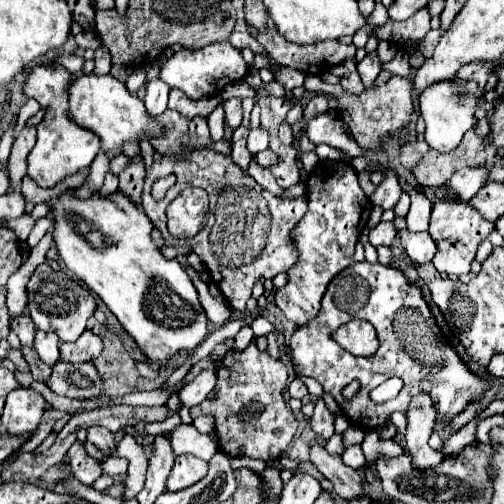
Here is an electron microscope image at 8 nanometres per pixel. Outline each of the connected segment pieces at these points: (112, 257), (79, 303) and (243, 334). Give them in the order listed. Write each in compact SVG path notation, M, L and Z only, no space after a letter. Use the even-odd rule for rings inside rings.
M113 192L107 198L99 198L93 194L89 200L77 200L71 194L61 194L53 204L53 236L59 250L59 258L65 262L67 270L73 272L79 280L83 280L117 316L127 334L135 340L139 350L147 360L163 362L175 356L181 350L195 350L207 338L207 314L199 302L197 290L189 280L187 272L177 260L165 260L159 248L151 242L153 222L147 218L143 210L139 210L129 198L119 192ZM87 232L101 232L103 244L101 248L93 248L85 238Z
M41 264L33 272L33 276L29 278L29 284L27 284L27 294L29 294L27 308L33 318L35 328L41 332L57 334L61 342L77 340L85 330L85 322L97 308L95 298L79 282L75 282L65 272L55 272L49 264Z
M249 327L249 329L241 329L234 338L235 348L244 350L253 339L254 335L251 327Z

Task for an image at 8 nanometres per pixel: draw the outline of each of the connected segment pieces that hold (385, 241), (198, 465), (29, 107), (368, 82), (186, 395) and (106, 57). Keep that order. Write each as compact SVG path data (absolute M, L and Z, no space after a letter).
M381 222L377 228L371 230L369 234L369 242L373 246L391 246L391 242L397 236L397 228L393 222Z
M177 456L171 476L167 480L167 490L177 492L183 488L189 488L191 484L205 478L207 470L209 470L209 462L205 462L197 456Z
M33 98L28 99L26 103L27 104L25 104L19 111L18 119L14 128L15 135L18 135L22 131L27 119L34 116L41 108L37 100Z
M367 54L361 62L357 62L357 72L365 88L375 88L375 78L381 72L381 60L377 58L377 54Z
M209 368L209 370L203 370L193 382L189 382L179 390L179 400L187 408L197 406L209 396L213 388L215 388L215 370Z
M101 45L98 49L96 49L94 63L94 74L105 75L110 73L113 64L110 53L104 45Z

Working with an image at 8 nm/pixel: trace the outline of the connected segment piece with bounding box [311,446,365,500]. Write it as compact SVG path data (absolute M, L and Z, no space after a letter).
M313 446L311 448L311 462L317 466L317 470L333 482L335 492L345 498L345 500L355 500L355 498L363 498L365 496L365 488L363 488L363 476L343 464L341 456L331 456L325 452L325 448L321 446Z

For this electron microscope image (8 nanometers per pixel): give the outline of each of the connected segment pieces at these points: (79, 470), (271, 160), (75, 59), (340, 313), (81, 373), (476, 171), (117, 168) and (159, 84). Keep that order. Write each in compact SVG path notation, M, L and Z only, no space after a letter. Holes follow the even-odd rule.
M76 441L68 450L73 477L81 483L90 486L102 474L101 462L88 456L84 449L84 443Z
M270 148L258 152L254 155L254 158L259 165L265 168L274 166L277 163L277 155Z
M59 56L57 62L61 66L65 66L69 72L73 72L77 76L83 76L83 62L85 62L83 58L79 58L79 56Z
M355 262L339 272L323 296L319 314L293 332L289 344L285 346L285 354L293 370L319 380L323 390L337 400L349 424L361 430L383 428L393 412L407 414L411 398L419 394L427 394L431 398L437 420L449 420L465 410L471 400L491 388L491 378L475 374L463 358L459 358L459 352L441 336L441 328L437 328L435 316L425 302L421 288L401 270L383 264ZM351 318L363 318L375 326L379 350L373 356L353 356L331 338L331 334L345 322L351 322ZM391 376L399 376L405 382L403 390L395 400L373 404L369 392ZM351 380L359 380L361 390L347 402L341 396L341 390Z
M55 364L51 378L49 378L49 388L55 394L63 394L69 398L95 398L103 394L103 380L93 364Z
M463 168L459 172L455 172L449 180L451 192L459 202L467 202L471 200L471 196L475 196L481 186L485 184L487 172L483 172L483 168Z
M117 154L117 156L113 156L111 158L111 164L109 164L109 170L115 174L115 176L119 176L127 166L131 164L131 156L127 156L127 154Z
M153 78L145 84L145 106L147 106L147 112L151 112L153 116L159 116L165 112L167 108L167 96L169 96L169 88L167 84L163 84L163 80L159 78Z

